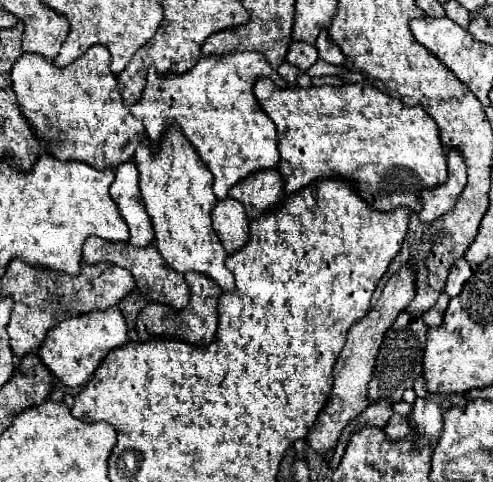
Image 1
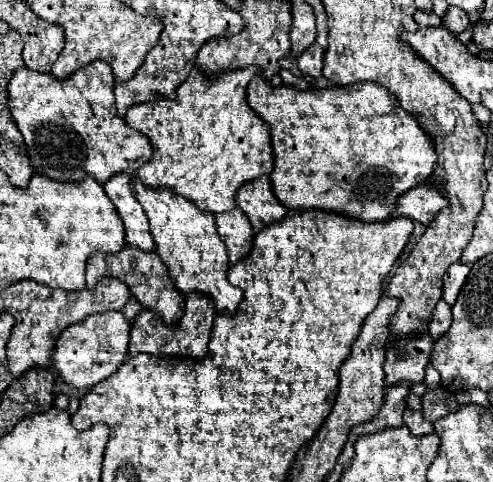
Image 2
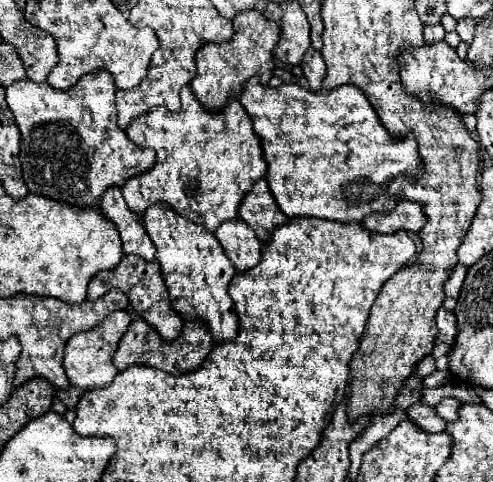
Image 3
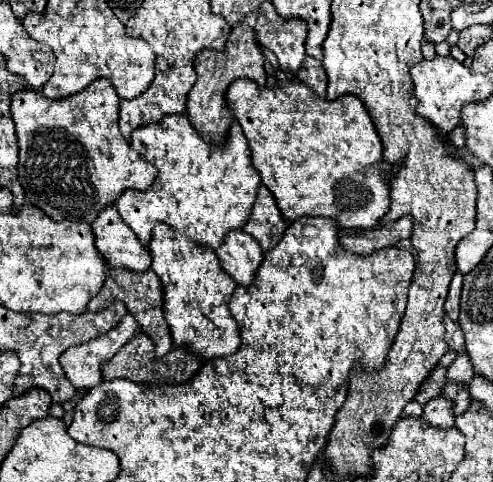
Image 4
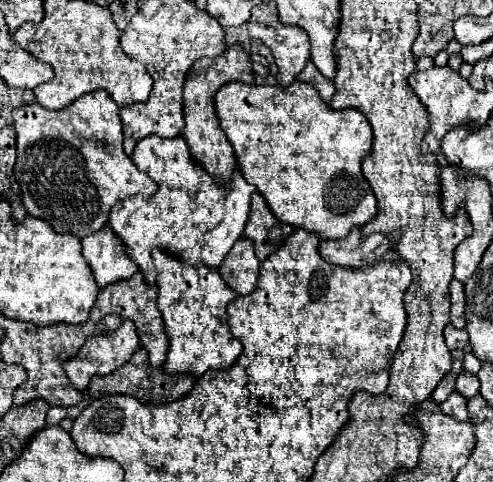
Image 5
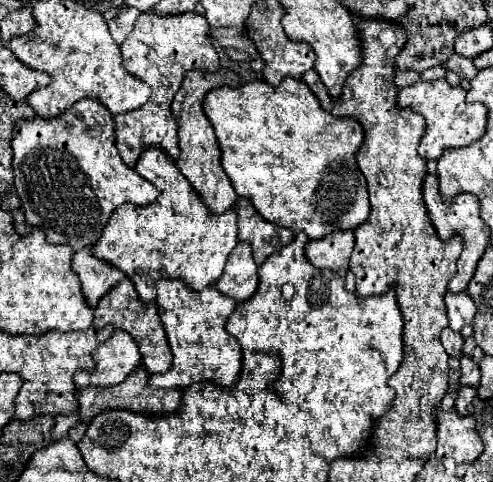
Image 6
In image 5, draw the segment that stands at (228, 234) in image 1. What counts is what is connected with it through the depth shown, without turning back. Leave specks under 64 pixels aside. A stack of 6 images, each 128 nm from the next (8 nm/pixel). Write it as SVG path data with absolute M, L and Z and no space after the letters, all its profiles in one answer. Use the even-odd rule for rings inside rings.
M240 238L232 246L232 250L224 258L224 262L220 264L218 274L222 276L226 286L236 290L240 296L246 296L256 288L258 268L260 268L260 262L254 256L252 240Z

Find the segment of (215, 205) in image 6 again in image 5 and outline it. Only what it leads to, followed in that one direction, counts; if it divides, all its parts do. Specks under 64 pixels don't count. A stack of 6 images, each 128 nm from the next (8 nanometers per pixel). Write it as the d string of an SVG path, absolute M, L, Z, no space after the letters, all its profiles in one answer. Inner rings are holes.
M240 46L228 48L222 56L218 58L200 58L194 62L194 66L188 70L186 82L184 82L184 100L182 100L182 114L184 114L184 130L182 136L188 144L188 150L194 154L194 162L206 168L206 172L216 178L218 184L224 184L226 180L232 178L232 172L236 168L236 158L230 142L226 140L220 122L214 114L214 94L220 90L222 84L240 80L240 82L254 82L252 68L250 68L250 58L246 52L242 52Z

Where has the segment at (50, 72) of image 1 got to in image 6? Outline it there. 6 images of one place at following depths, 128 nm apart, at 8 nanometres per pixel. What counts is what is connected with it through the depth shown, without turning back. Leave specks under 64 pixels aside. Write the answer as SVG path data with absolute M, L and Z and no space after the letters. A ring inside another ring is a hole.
M84 98L78 104L74 104L68 110L68 114L74 114L76 118L58 116L50 120L42 118L20 120L14 128L14 138L12 138L12 150L14 150L12 168L14 168L14 186L22 200L26 222L30 226L40 228L46 234L48 242L68 244L74 250L80 250L92 246L100 238L100 232L104 230L108 218L120 204L128 202L134 206L146 206L156 200L158 192L148 180L138 176L136 170L128 168L118 156L118 150L114 146L116 140L114 140L112 118L106 116L98 120L100 114L108 114L106 108L100 106L100 102Z

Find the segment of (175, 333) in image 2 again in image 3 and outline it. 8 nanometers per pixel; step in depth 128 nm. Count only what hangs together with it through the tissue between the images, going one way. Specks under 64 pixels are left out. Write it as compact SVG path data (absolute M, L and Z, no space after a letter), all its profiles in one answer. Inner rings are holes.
M142 318L134 320L128 328L128 332L124 334L124 338L120 340L120 346L112 358L112 364L118 368L118 372L122 372L124 368L132 366L132 364L148 364L152 368L160 368L162 372L168 372L172 376L180 376L184 372L192 372L196 368L200 368L202 360L208 356L208 352L212 350L214 342L212 342L212 336L206 328L206 324L198 324L198 322L186 322L180 336L174 340L174 342L164 342L160 338L160 334L150 328Z

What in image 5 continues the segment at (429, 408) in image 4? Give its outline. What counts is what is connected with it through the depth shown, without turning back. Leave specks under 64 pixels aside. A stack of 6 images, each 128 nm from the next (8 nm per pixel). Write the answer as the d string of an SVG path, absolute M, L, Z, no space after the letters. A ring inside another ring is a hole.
M452 392L450 398L442 404L442 412L456 418L456 420L468 420L468 408L466 408L466 398L460 396L458 392Z

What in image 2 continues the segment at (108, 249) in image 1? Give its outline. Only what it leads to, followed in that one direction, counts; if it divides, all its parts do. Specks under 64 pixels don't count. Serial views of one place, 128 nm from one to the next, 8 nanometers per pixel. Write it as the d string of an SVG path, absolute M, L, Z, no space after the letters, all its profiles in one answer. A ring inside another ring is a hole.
M126 246L122 252L116 252L116 254L110 254L110 256L94 254L88 260L88 266L86 266L86 282L88 282L86 288L88 290L96 288L96 284L104 276L124 280L124 284L130 288L132 296L144 308L156 312L166 324L176 324L182 318L182 314L184 314L184 296L174 288L166 266L164 266L164 262L160 260L160 256L156 252L140 252L138 248Z

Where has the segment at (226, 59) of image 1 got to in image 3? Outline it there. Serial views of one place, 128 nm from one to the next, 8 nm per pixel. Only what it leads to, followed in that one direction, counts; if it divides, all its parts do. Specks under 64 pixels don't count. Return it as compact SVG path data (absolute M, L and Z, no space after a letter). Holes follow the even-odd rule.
M186 86L180 92L180 112L168 112L164 106L136 118L126 134L140 148L156 152L156 164L146 174L130 178L122 186L122 196L140 220L148 204L166 204L176 214L202 224L208 232L238 216L242 198L252 190L252 184L266 174L258 136L252 132L252 122L242 104L232 98L224 112L208 112Z

